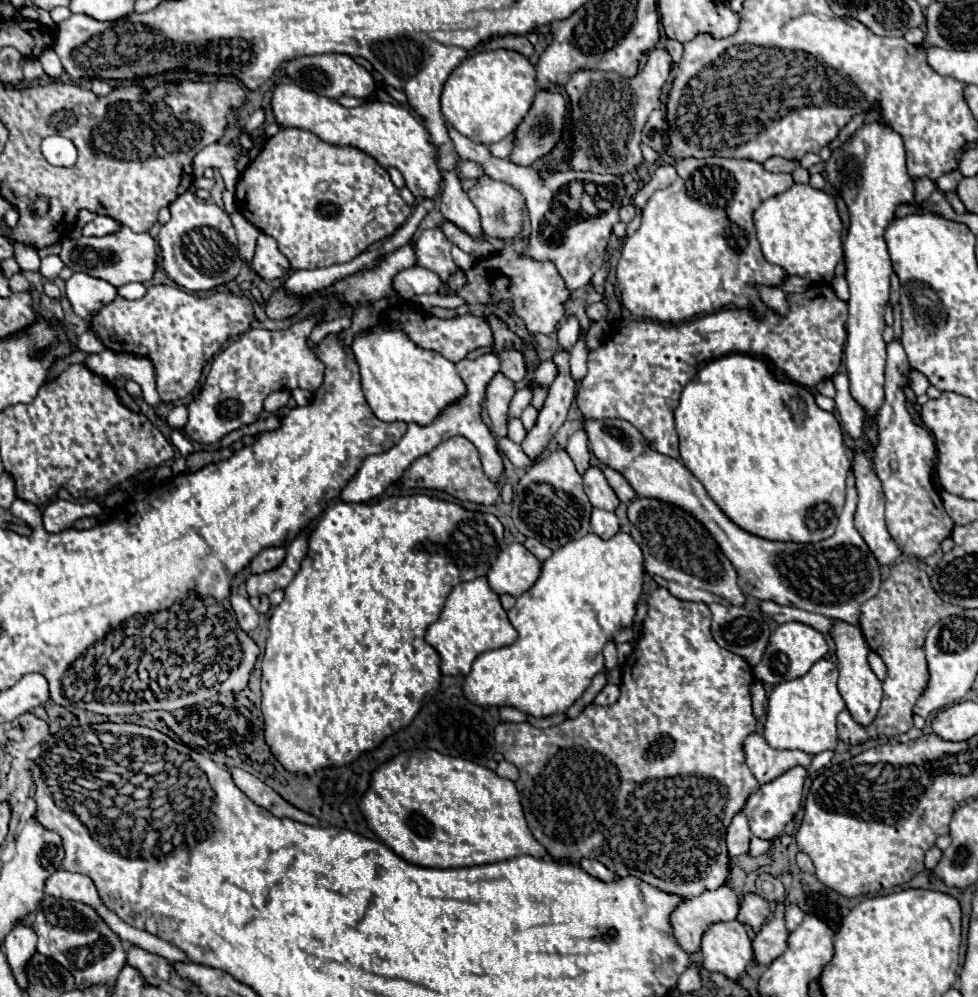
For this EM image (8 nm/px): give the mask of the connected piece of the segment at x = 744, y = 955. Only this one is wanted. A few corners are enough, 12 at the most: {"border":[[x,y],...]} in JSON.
{"border":[[738,921],[702,937],[704,969],[740,981],[754,959]]}

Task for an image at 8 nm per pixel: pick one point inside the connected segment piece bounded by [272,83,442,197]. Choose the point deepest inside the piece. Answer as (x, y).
(391, 134)

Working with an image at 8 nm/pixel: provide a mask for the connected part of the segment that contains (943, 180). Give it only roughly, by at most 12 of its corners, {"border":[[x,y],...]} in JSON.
{"border":[[960,171],[940,177],[936,181],[940,191],[956,191],[962,173]]}

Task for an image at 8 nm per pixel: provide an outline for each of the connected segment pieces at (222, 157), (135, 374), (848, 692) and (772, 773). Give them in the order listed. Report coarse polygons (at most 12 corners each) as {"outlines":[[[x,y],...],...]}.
{"outlines":[[[242,133],[230,143],[208,145],[194,157],[194,175],[218,169],[226,189],[234,191],[240,171],[236,161],[252,149]],[[102,351],[86,367],[106,381],[132,379],[148,405],[158,405],[148,357]],[[836,621],[838,689],[852,719],[868,727],[882,683],[860,627]],[[760,733],[744,741],[746,765],[760,783],[810,767],[804,751],[772,749]]]}

